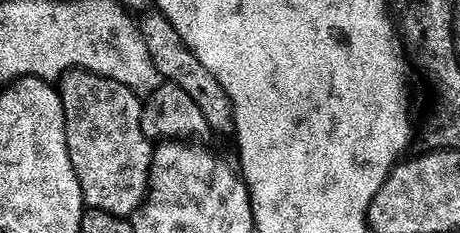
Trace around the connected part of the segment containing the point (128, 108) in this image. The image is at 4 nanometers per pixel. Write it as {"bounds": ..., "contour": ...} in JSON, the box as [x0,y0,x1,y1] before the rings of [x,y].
{"bounds":[69,79,154,216],"contour":[[[106,79],[106,137],[104,141],[69,143],[73,167],[81,181],[82,195],[89,210],[133,216],[150,187],[150,166],[154,163],[151,136],[142,128],[143,100],[132,89]]]}

